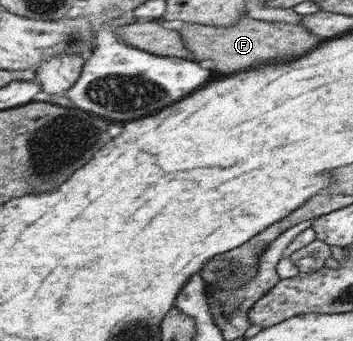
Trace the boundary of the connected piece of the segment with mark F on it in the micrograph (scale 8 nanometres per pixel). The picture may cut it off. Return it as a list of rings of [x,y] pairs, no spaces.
[[[242,17],[237,23],[229,27],[212,27],[210,25],[199,25],[198,23],[182,23],[180,31],[177,32],[182,43],[186,43],[186,49],[198,59],[214,61],[216,71],[220,73],[234,73],[240,69],[248,69],[260,63],[268,61],[290,61],[298,57],[300,53],[304,55],[306,51],[314,49],[322,39],[320,36],[310,34],[299,24],[292,23],[267,23]]]

